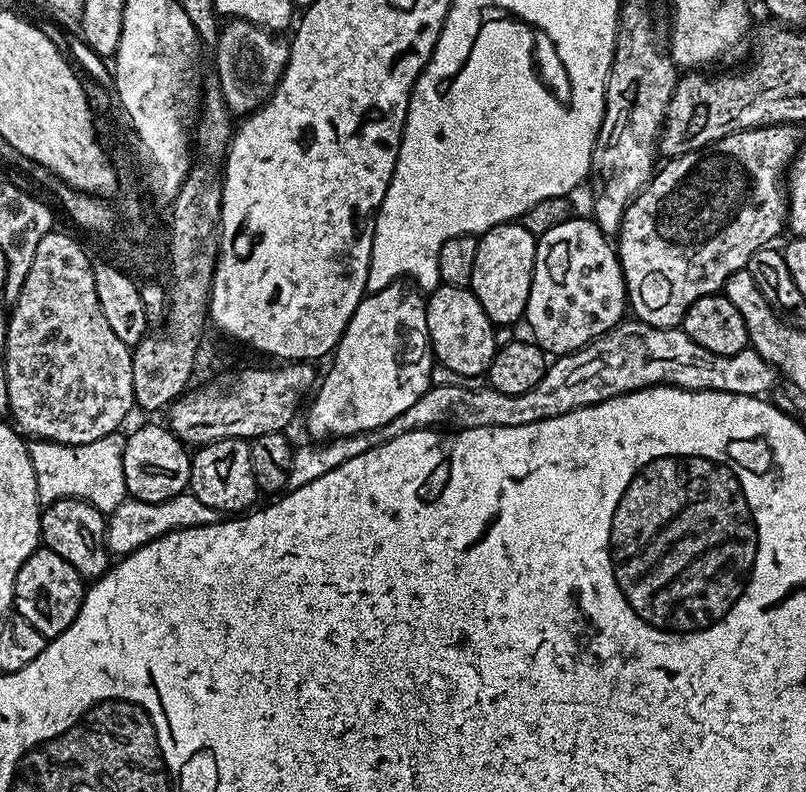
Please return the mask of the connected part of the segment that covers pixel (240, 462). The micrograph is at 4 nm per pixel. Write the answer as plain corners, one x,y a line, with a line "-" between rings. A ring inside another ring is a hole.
226,438
201,444
191,453
191,460
188,487
198,501
212,507
219,514
244,514
257,503
258,489
250,462
249,441

